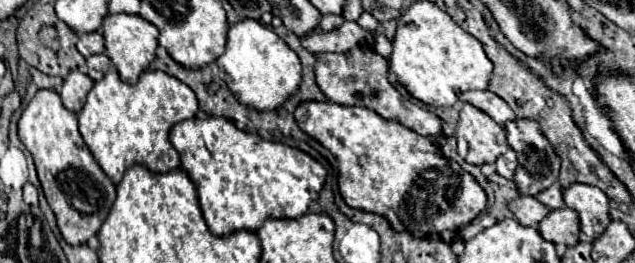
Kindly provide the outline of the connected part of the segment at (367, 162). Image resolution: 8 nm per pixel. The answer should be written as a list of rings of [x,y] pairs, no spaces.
[[[304,102],[298,104],[294,118],[306,134],[316,138],[324,148],[328,148],[338,158],[338,184],[344,202],[352,208],[384,216],[396,232],[442,234],[444,230],[458,230],[470,224],[486,208],[486,194],[482,186],[474,180],[474,176],[462,170],[456,162],[452,166],[432,144],[430,138],[416,134],[398,122],[382,118],[374,110],[360,106],[342,106],[334,102]]]

